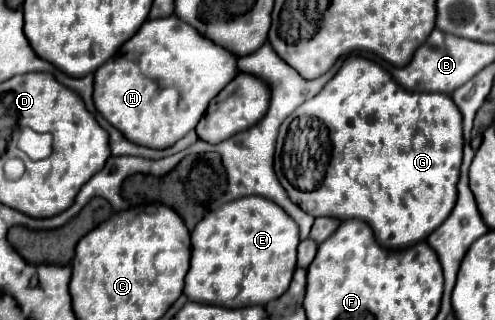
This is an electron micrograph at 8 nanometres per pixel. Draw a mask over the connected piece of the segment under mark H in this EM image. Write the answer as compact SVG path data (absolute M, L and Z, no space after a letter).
M168 16L168 18L156 18L156 20L146 20L140 30L128 40L122 44L122 48L116 52L116 56L112 56L106 64L102 64L96 72L94 72L94 104L96 108L104 114L104 118L114 126L118 128L130 142L136 142L136 144L142 144L142 146L148 146L148 148L168 148L172 146L174 142L178 142L182 136L186 136L190 130L196 128L198 120L202 118L202 114L206 112L210 100L238 74L238 56L236 54L230 54L230 50L222 50L216 42L210 42L206 38L202 38L202 34L198 34L198 30L194 30L188 22L182 22L178 20L178 16Z

